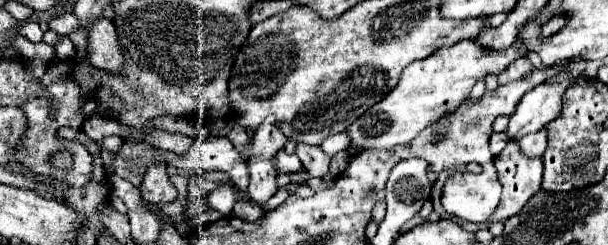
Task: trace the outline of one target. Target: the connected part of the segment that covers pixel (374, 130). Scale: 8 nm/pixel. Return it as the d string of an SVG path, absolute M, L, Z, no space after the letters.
M459 41L453 47L443 47L435 55L423 61L411 63L397 83L397 87L379 101L373 109L369 109L363 117L359 117L347 133L351 135L355 149L391 149L401 143L409 143L413 137L423 131L423 127L437 123L443 115L451 115L471 93L473 85L485 75L499 75L513 61L527 55L527 45L521 49L509 47L505 51L483 49L477 41Z

